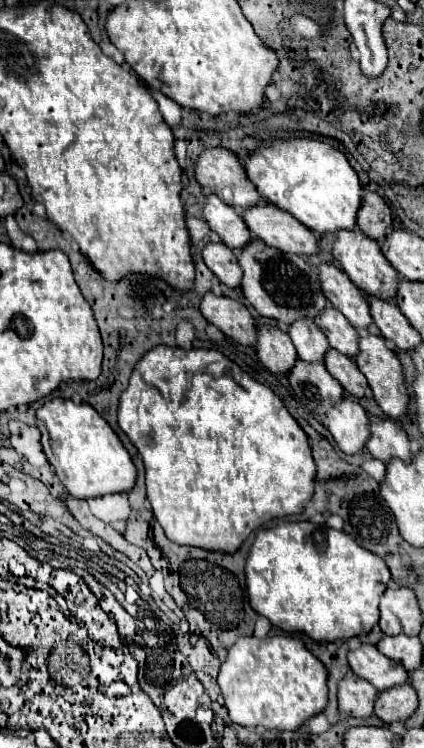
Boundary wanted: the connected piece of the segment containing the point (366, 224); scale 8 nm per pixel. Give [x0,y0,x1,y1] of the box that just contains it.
[358,193,392,243]

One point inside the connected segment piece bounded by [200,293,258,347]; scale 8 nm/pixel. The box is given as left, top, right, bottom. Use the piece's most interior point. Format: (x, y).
(231, 317)

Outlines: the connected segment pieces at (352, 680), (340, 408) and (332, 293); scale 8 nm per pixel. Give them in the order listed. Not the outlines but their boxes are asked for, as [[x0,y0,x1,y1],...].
[[338,673,378,719],[328,399,370,455],[320,263,372,329]]

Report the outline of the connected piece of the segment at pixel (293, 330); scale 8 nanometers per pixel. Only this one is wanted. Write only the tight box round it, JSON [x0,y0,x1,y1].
[288,319,330,363]

